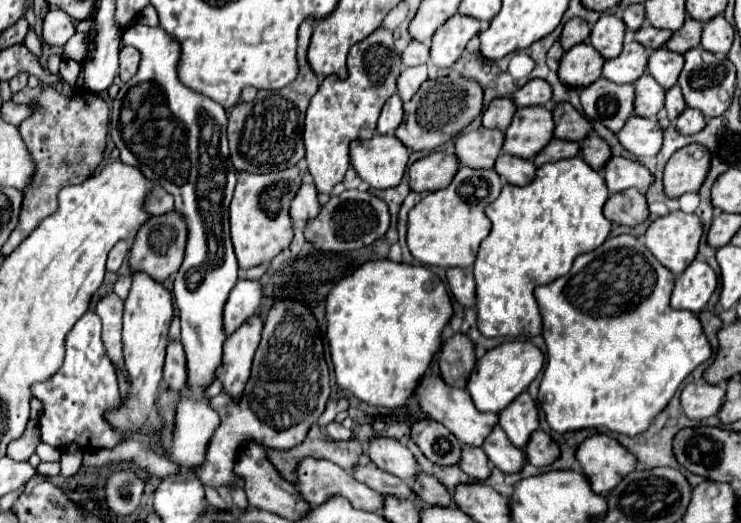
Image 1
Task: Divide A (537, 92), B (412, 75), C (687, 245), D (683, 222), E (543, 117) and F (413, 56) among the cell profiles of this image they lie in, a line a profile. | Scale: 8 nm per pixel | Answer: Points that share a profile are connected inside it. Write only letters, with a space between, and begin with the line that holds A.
A
B
C D
E
F

